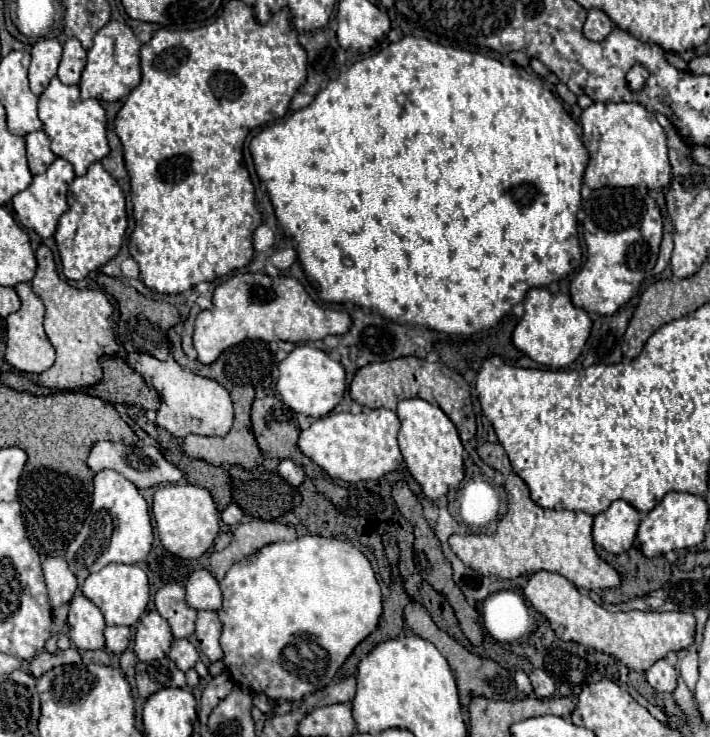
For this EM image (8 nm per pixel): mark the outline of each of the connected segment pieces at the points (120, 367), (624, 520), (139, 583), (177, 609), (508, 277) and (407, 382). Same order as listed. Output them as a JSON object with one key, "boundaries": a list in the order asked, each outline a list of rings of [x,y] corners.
{"boundaries":[[[[103,356],[101,358],[103,378],[89,388],[87,392],[91,396],[97,396],[111,404],[127,404],[127,406],[139,406],[145,410],[157,410],[161,400],[155,390],[151,390],[143,376],[137,374],[133,368],[129,368],[121,358],[117,356]]],[[[625,500],[613,502],[605,512],[595,516],[593,540],[611,554],[627,552],[635,540],[641,514]]],[[[109,564],[103,570],[89,574],[81,592],[103,612],[107,626],[133,626],[147,608],[149,580],[137,564]]],[[[165,584],[155,594],[157,612],[169,622],[175,638],[189,638],[195,632],[197,612],[185,604],[185,588],[179,584]]],[[[405,36],[399,42],[391,42],[385,50],[355,62],[347,72],[339,74],[337,80],[329,82],[325,90],[321,90],[315,100],[307,106],[301,108],[297,112],[293,112],[291,116],[287,116],[281,122],[275,122],[267,128],[263,128],[253,140],[251,140],[251,156],[253,156],[253,164],[255,164],[255,172],[257,176],[263,180],[263,184],[267,186],[267,194],[271,198],[271,204],[275,208],[275,216],[279,226],[283,228],[285,236],[289,240],[293,240],[293,248],[297,250],[297,258],[301,262],[301,268],[305,272],[305,276],[309,278],[309,282],[313,284],[313,288],[317,290],[317,296],[323,302],[335,302],[335,304],[345,304],[345,302],[353,302],[355,306],[361,308],[369,308],[373,312],[379,312],[381,316],[391,318],[397,324],[411,324],[411,326],[427,326],[435,332],[445,332],[445,334],[475,334],[481,332],[485,328],[495,326],[505,314],[511,312],[511,308],[519,302],[523,302],[525,294],[529,288],[543,288],[549,286],[551,282],[571,274],[573,270],[579,268],[581,264],[581,244],[579,244],[579,236],[577,236],[577,210],[581,204],[581,184],[583,184],[583,172],[589,164],[589,150],[585,148],[581,134],[577,130],[575,120],[565,112],[565,108],[559,104],[559,100],[553,96],[553,92],[543,84],[543,80],[535,74],[527,74],[521,66],[505,66],[495,58],[483,56],[479,52],[467,52],[467,50],[459,50],[459,48],[451,48],[451,46],[443,46],[439,43],[429,42],[427,38],[413,38],[413,36]]],[[[405,356],[387,362],[373,362],[359,368],[353,376],[349,386],[349,394],[355,402],[369,406],[369,408],[389,408],[395,406],[405,398],[423,398],[431,404],[437,404],[457,426],[457,432],[463,442],[475,436],[475,414],[471,408],[471,386],[465,378],[453,370],[449,370],[443,362],[427,362],[415,356]]]]}

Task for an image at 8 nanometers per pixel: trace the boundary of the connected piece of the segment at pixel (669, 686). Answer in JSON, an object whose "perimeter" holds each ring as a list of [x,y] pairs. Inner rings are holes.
{"perimeter":[[[657,660],[647,672],[647,682],[657,690],[657,692],[673,692],[677,686],[677,672],[667,660]]]}

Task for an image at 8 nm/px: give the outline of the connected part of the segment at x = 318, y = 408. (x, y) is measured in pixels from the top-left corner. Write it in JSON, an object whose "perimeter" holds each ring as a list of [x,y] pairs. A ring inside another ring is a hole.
{"perimeter":[[[295,346],[283,362],[279,362],[277,392],[281,400],[295,412],[321,418],[327,416],[343,398],[345,392],[345,370],[339,362],[331,360],[323,350],[313,346]]]}

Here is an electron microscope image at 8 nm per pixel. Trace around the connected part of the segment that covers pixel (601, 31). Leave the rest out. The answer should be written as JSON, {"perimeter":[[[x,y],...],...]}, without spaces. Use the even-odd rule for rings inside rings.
{"perimeter":[[[589,10],[587,12],[587,20],[583,24],[583,34],[589,38],[589,40],[603,40],[609,32],[613,30],[613,22],[609,20],[609,16],[605,16],[605,12],[601,10]]]}

